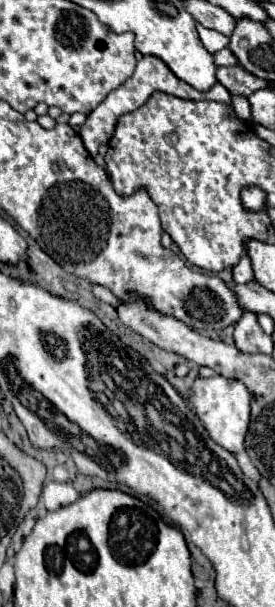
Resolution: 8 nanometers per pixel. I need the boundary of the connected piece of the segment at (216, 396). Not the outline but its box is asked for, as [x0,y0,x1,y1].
[192,376,250,452]

